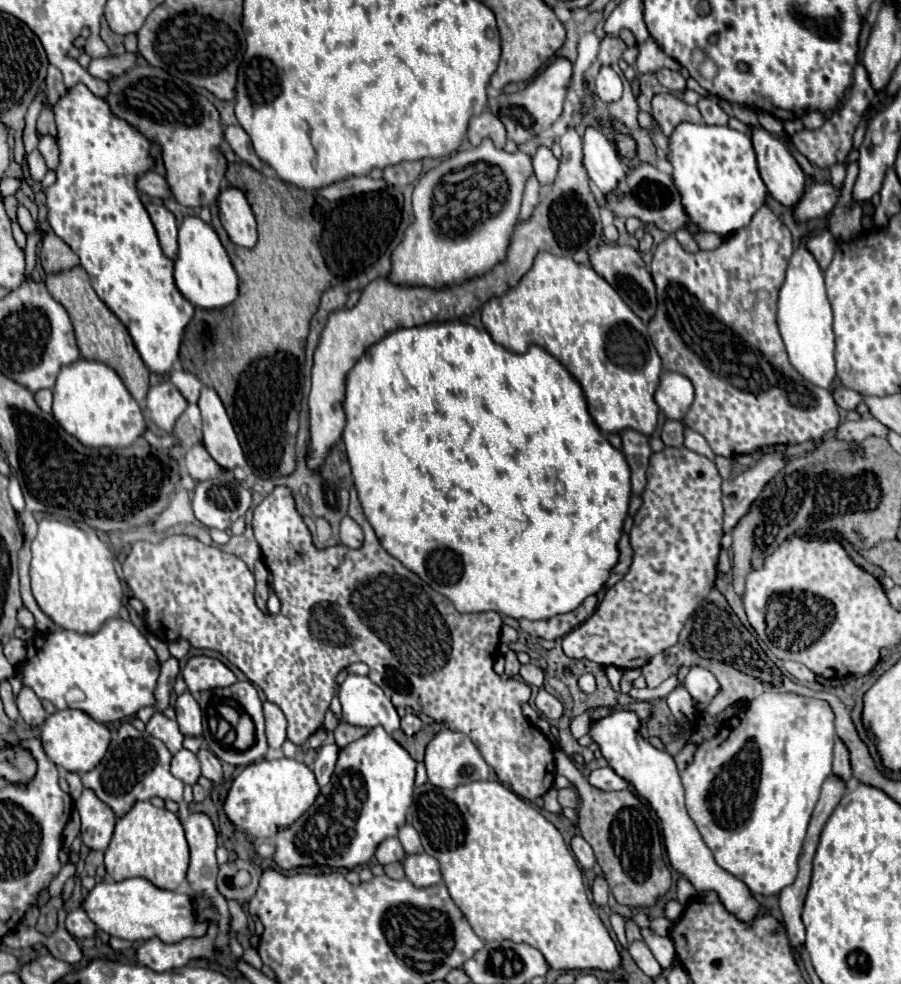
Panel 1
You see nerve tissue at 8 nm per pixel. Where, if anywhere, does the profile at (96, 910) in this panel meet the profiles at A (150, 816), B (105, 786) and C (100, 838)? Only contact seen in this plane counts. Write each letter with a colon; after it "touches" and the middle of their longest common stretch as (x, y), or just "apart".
A: touches (148, 881)
B: apart
C: apart

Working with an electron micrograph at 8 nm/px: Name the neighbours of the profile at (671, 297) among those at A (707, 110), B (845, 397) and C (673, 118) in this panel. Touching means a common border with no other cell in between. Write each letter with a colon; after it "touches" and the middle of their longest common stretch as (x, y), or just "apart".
A: apart
B: touches (835, 401)
C: apart

